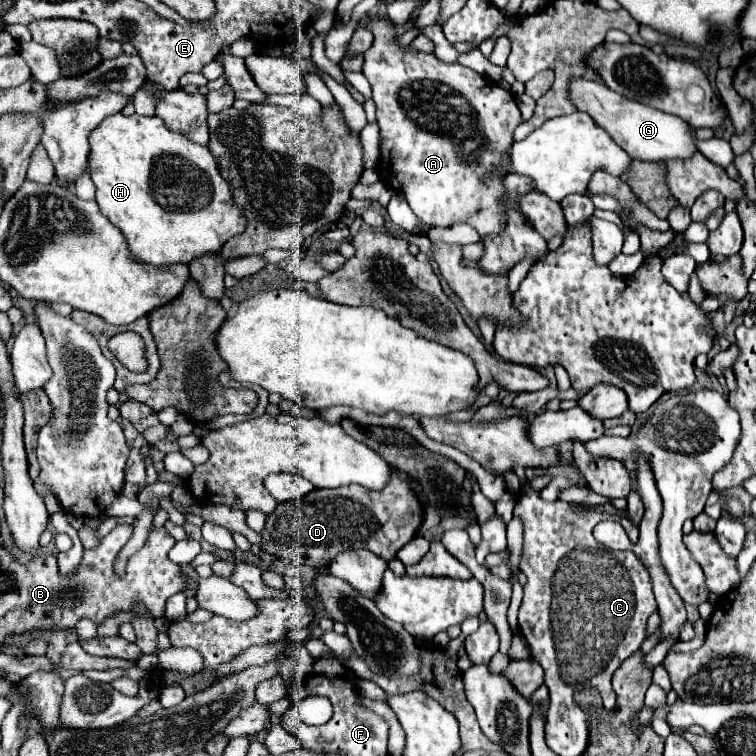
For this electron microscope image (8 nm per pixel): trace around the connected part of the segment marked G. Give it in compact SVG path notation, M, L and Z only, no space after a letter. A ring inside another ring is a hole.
M583 77L569 81L569 99L577 107L577 111L587 113L595 119L613 141L629 153L629 157L643 159L643 161L657 161L663 163L663 159L685 159L695 153L695 143L689 135L687 123L675 115L663 113L655 107L647 107L645 103L635 103L633 99L627 99L615 91L611 91L607 85L599 81L589 81Z

